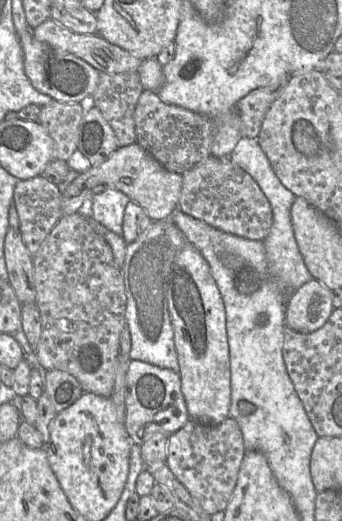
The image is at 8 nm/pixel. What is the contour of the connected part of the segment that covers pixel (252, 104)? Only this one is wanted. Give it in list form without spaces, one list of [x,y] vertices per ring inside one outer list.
[[[288,79],[273,85],[255,89],[241,98],[236,104],[240,119],[239,131],[243,138],[257,138],[272,103],[282,94]]]

